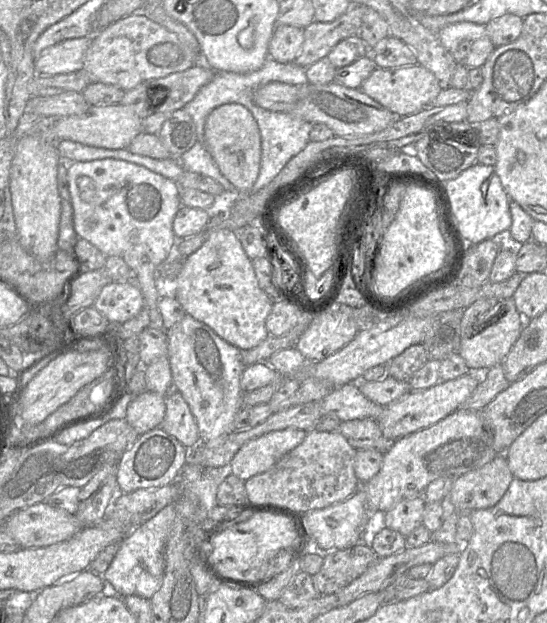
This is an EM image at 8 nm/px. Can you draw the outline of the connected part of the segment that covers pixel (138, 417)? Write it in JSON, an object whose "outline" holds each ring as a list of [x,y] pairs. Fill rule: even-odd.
{"outline":[[[144,391],[133,396],[126,412],[126,421],[142,435],[161,426],[165,416],[165,396]]]}

